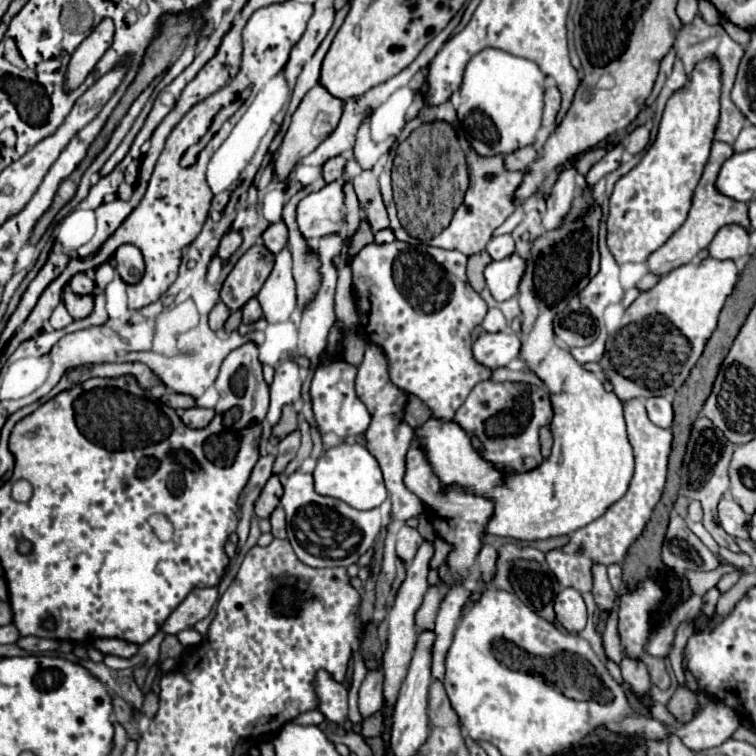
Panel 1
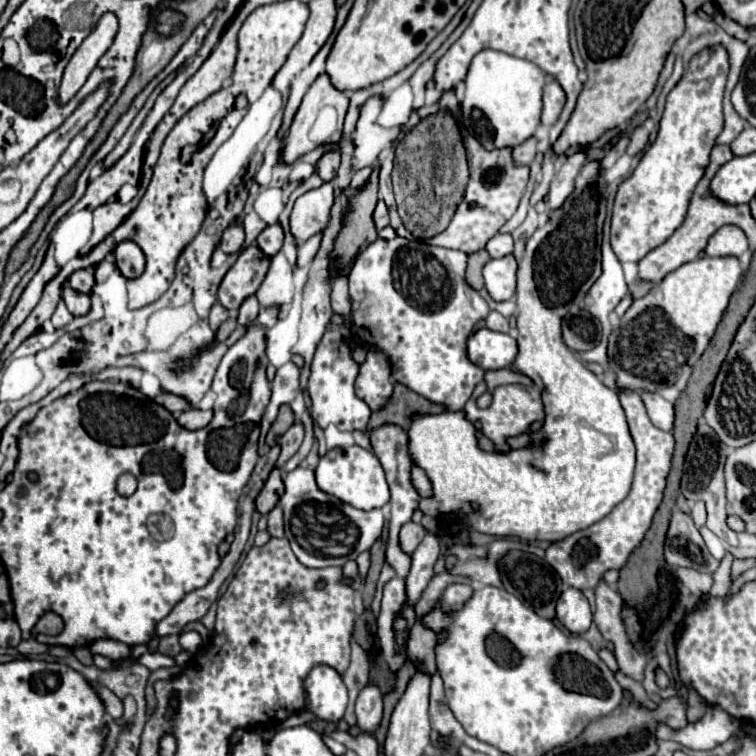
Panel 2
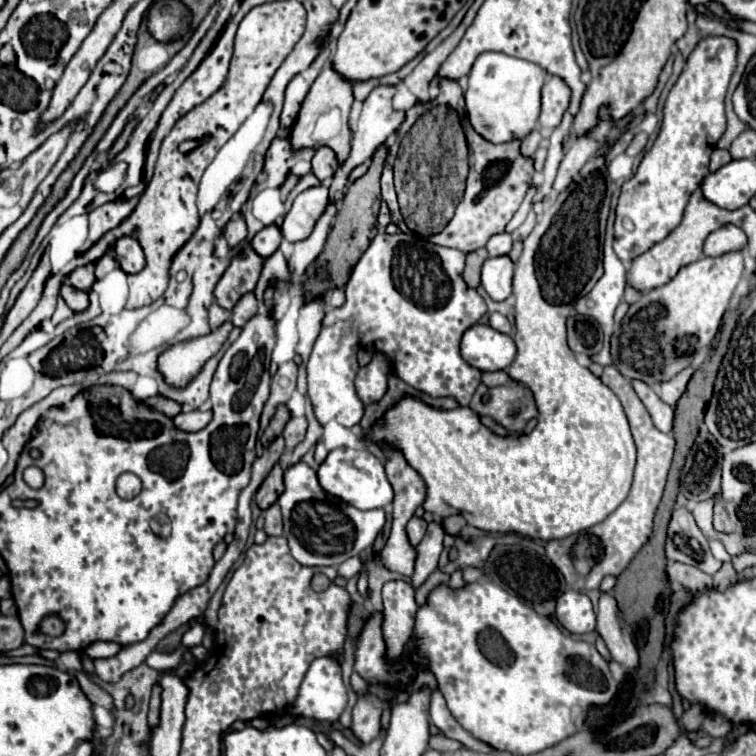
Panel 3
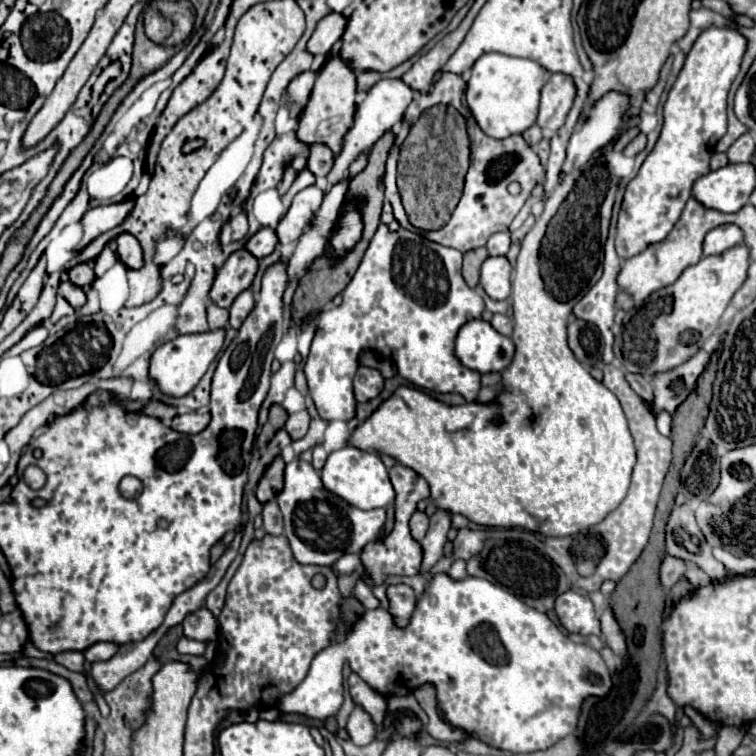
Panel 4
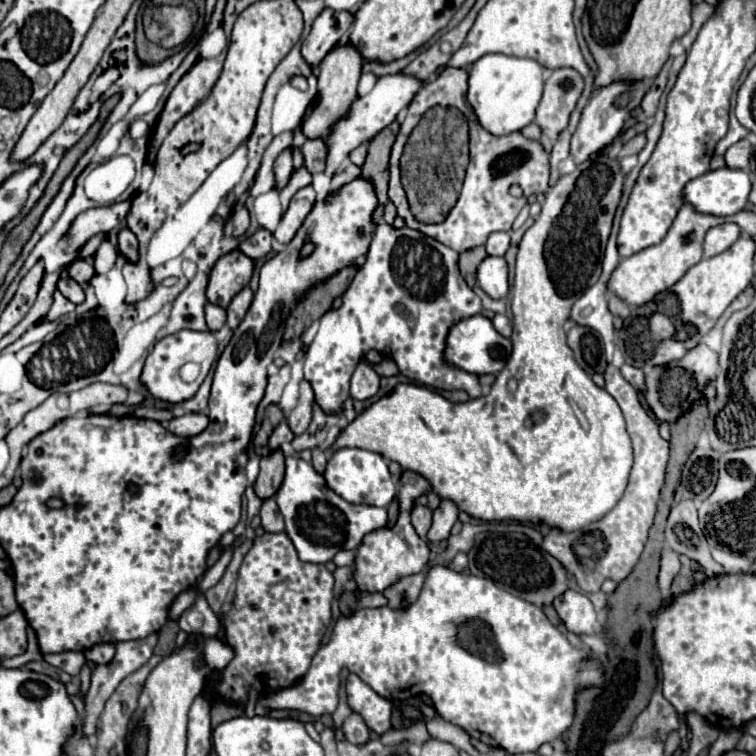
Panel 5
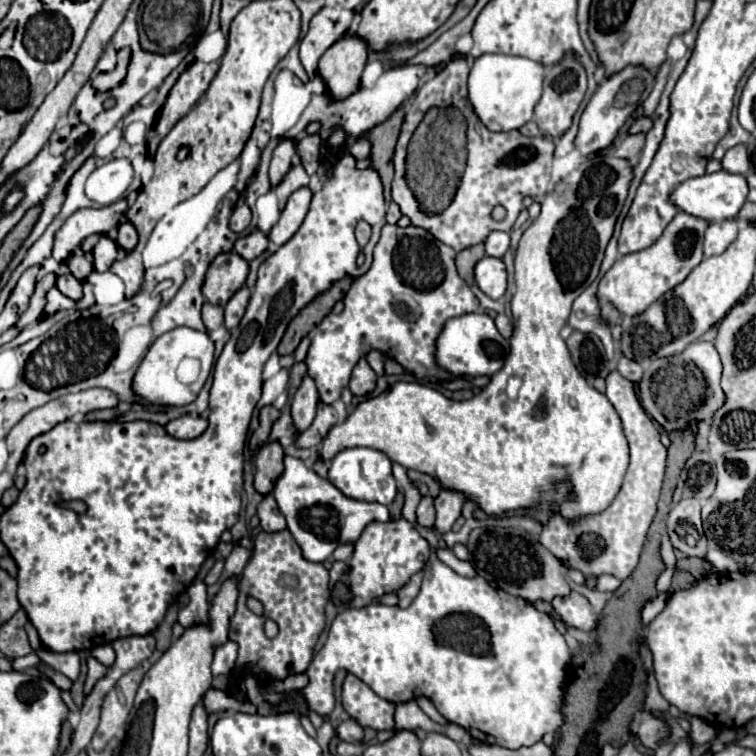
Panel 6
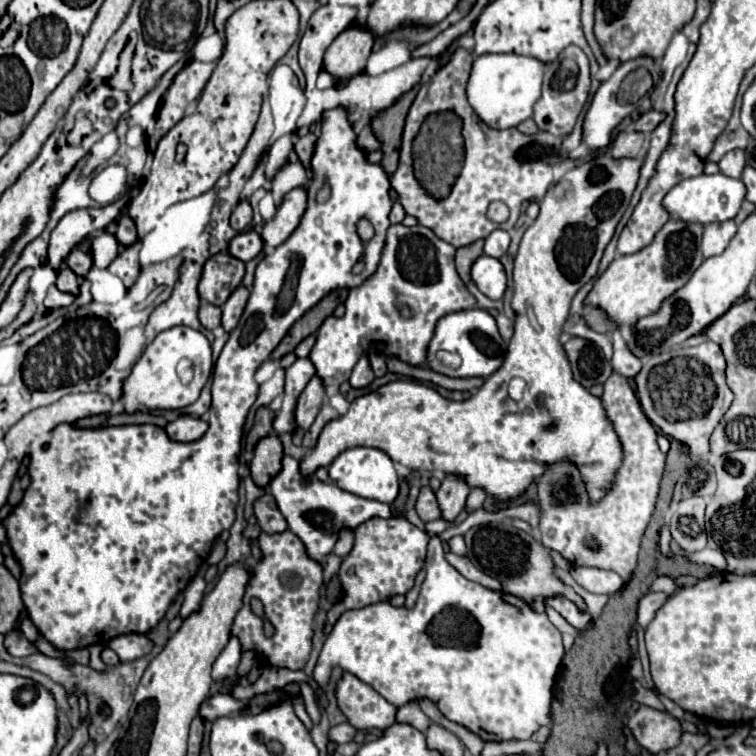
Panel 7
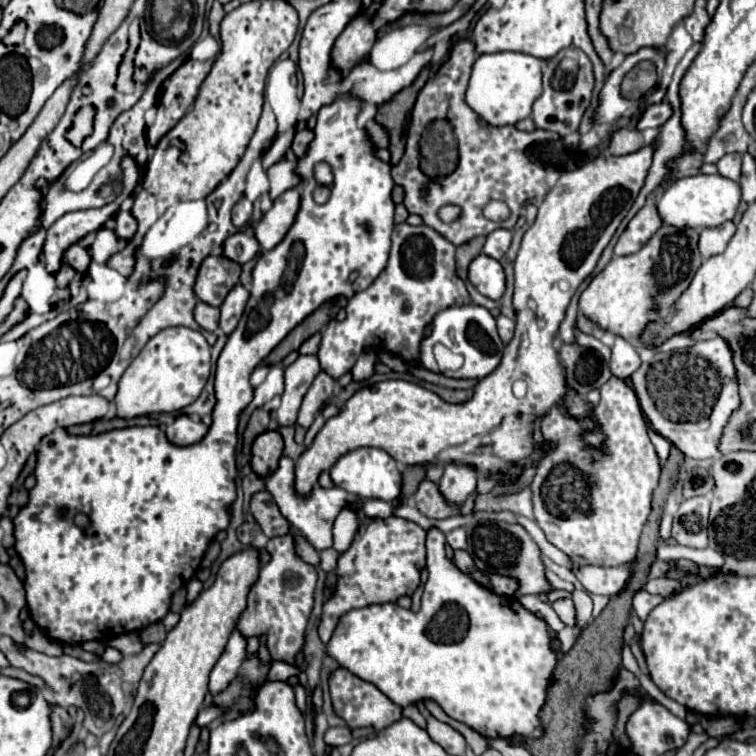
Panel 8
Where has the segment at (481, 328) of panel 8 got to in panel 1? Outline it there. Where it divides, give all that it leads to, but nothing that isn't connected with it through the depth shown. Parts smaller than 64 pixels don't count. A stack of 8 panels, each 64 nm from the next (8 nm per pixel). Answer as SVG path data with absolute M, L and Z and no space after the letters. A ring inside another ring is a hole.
M496 332L496 334L482 334L474 342L474 358L488 366L488 368L502 368L508 366L520 354L520 338L516 334Z

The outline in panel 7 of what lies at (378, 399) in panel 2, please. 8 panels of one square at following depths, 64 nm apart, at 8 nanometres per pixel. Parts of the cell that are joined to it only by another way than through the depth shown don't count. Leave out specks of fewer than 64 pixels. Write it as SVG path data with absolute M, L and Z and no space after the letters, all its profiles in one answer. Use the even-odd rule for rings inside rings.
M362 356L362 358L358 360L358 364L354 366L354 370L352 370L350 386L352 386L352 388L366 388L366 386L372 384L372 380L374 380L374 372L372 372L372 368L370 368L370 362L368 362L366 356Z

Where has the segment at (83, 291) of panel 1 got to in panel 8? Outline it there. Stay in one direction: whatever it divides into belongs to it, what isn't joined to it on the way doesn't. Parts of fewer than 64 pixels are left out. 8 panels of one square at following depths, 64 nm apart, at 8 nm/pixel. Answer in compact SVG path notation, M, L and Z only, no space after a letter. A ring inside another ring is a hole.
M72 244L72 246L66 250L64 260L66 260L66 262L68 262L76 272L80 272L80 274L86 272L86 268L88 268L90 262L92 262L88 250L84 250L84 248L78 246L78 244Z

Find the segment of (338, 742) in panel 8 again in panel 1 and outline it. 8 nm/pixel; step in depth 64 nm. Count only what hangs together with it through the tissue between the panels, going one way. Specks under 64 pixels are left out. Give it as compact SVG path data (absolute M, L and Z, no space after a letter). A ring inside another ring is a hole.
M370 670L366 680L360 686L358 704L360 704L360 712L364 718L382 710L382 680L384 676L380 670Z

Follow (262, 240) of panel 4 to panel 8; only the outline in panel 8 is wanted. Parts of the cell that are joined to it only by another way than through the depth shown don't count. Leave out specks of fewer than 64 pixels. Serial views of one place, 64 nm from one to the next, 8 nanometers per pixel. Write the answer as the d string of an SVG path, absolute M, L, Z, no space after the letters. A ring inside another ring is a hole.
M236 232L234 236L230 236L224 242L224 256L228 256L230 260L238 262L238 264L246 264L248 260L252 260L260 250L260 244L256 240L256 236L252 232Z

